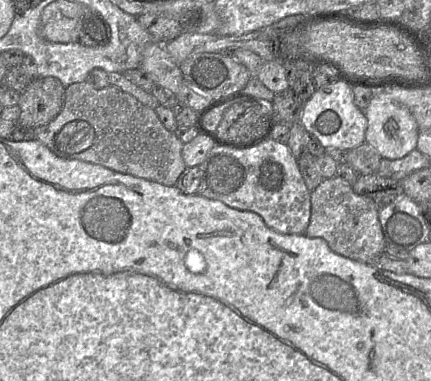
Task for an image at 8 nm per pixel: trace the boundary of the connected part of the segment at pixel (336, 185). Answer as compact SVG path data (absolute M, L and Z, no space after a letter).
M339 177L323 179L310 195L310 220L304 234L323 239L334 253L357 262L373 263L383 255L386 242L379 222L379 208L372 199L355 193L352 185Z

